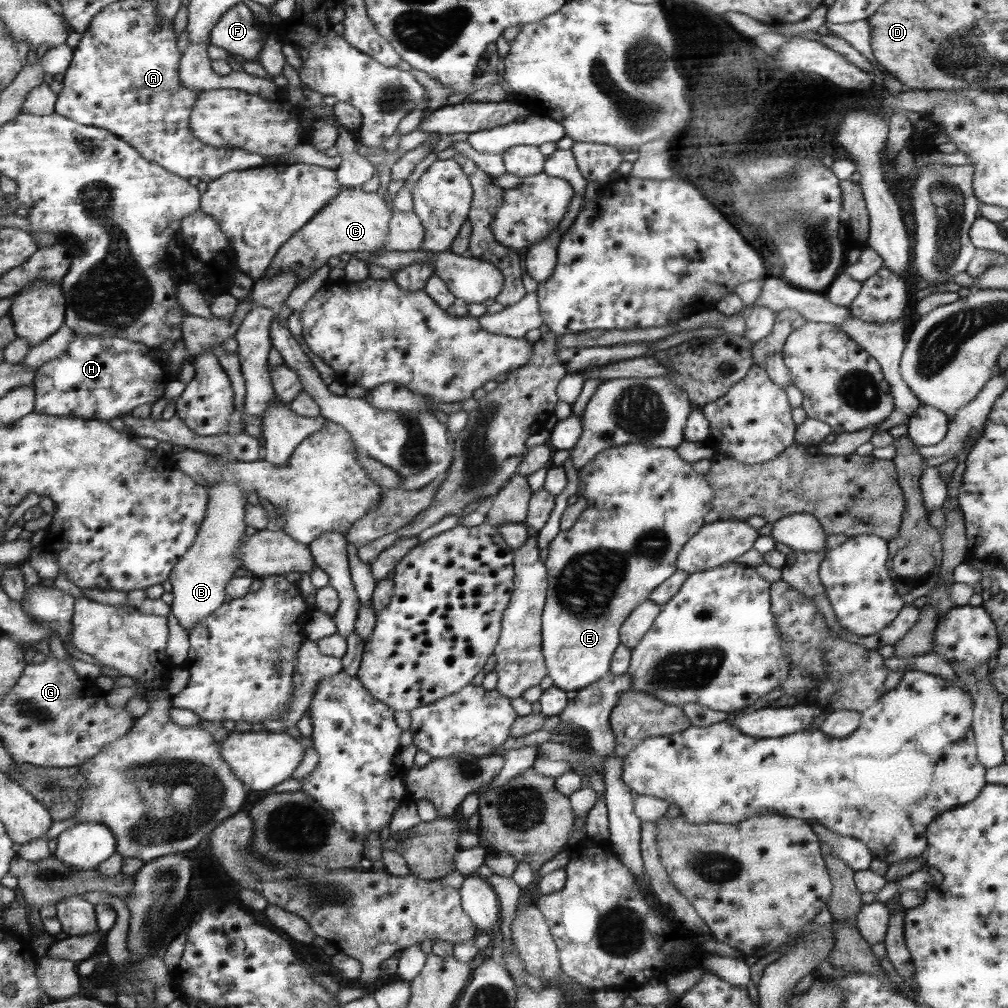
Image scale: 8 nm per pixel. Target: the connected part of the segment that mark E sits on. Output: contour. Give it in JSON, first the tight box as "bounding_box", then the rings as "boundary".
{"bounding_box":[540,443,714,695],"boundary":[[[635,443],[620,444],[600,450],[576,471],[578,484],[580,484],[580,496],[583,496],[583,500],[585,500],[585,508],[583,508],[575,523],[569,529],[555,534],[555,537],[547,546],[547,557],[544,565],[548,569],[548,588],[540,622],[541,652],[547,675],[551,678],[553,687],[560,688],[569,695],[580,688],[587,687],[588,684],[595,683],[596,680],[609,673],[613,651],[621,645],[619,635],[621,623],[628,618],[637,606],[648,599],[653,588],[659,586],[661,582],[667,580],[676,571],[676,558],[679,555],[679,550],[683,550],[688,540],[703,527],[701,518],[709,512],[709,506],[712,506],[712,499],[714,498],[714,488],[708,483],[705,476],[694,470],[690,462],[682,459],[674,448]]]}

